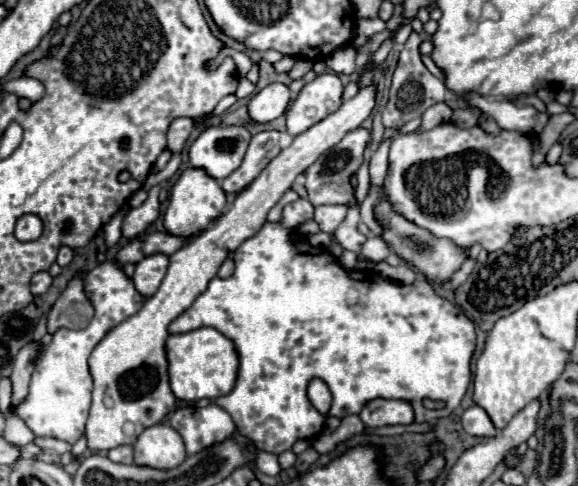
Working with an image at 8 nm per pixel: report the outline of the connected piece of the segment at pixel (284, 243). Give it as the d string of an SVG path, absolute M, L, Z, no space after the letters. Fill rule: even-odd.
M306 198L284 206L280 222L266 222L256 236L238 248L234 274L226 280L212 280L208 290L168 326L170 334L210 326L234 342L236 352L240 352L238 380L232 392L220 396L216 404L232 416L242 436L270 454L280 454L290 450L298 440L316 438L320 434L324 416L306 396L306 386L312 378L326 380L332 392L330 416L336 418L358 414L376 398L410 402L416 422L432 422L450 416L464 398L472 378L470 360L476 350L476 328L472 320L456 304L440 298L426 280L402 286L378 274L374 282L368 278L352 278L328 252L301 238L298 230L312 218L312 212L314 206ZM418 284L424 284L424 290L420 290ZM424 398L442 400L444 408L428 410L422 404Z

